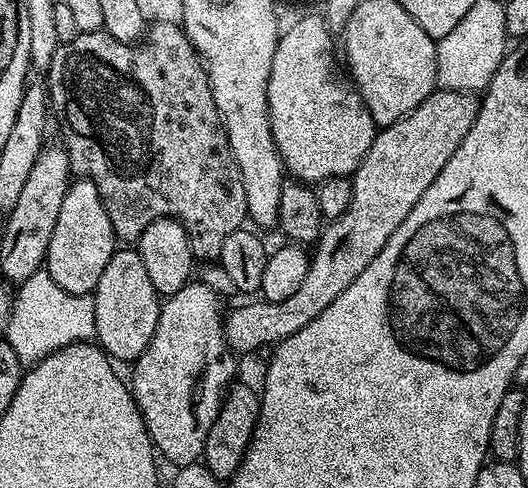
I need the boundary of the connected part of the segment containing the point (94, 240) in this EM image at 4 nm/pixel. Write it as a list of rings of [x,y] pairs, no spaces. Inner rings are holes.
[[[72,179],[49,240],[45,270],[53,278],[53,282],[61,286],[61,290],[69,290],[69,294],[90,296],[116,250],[117,237],[113,222],[109,222],[109,214],[105,210],[101,194],[97,192],[97,186],[91,180]]]

